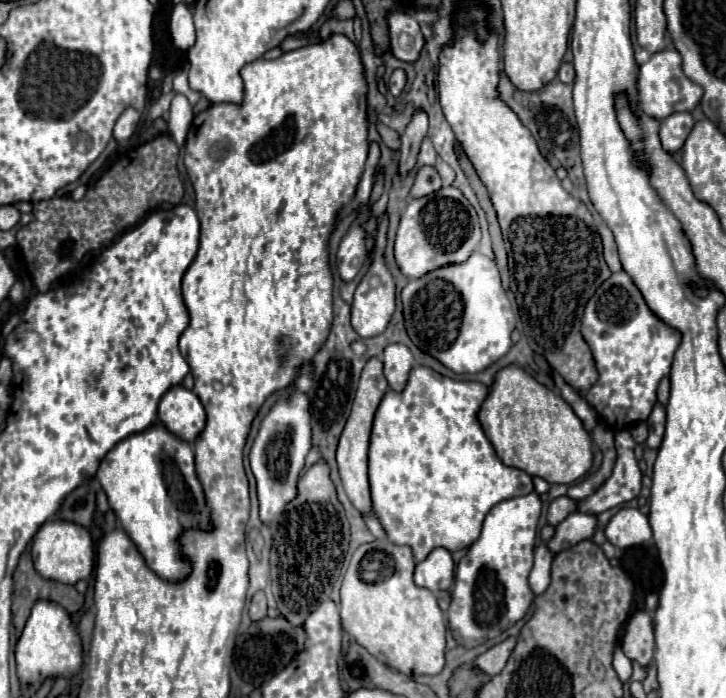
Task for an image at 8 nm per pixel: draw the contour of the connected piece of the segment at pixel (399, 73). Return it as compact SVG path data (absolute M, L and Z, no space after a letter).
M394 70L394 74L388 80L388 90L392 92L392 96L400 96L404 86L406 86L406 74L404 74L404 70Z

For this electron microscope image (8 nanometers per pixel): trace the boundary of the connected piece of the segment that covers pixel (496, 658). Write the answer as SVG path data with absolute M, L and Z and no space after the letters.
M506 638L504 642L492 646L488 652L484 652L482 656L478 656L474 664L482 672L486 672L488 676L496 676L504 668L504 664L508 662L514 646L516 646L516 638Z

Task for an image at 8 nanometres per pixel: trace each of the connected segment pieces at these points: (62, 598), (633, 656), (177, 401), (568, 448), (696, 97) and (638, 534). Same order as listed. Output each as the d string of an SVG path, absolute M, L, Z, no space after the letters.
M24 552L20 556L18 568L14 570L14 594L12 594L12 626L16 640L20 638L26 620L32 612L32 606L38 600L50 600L60 604L68 614L76 612L84 604L84 596L74 588L54 580L42 578L32 562L32 556Z
M640 610L636 612L628 624L622 638L622 650L632 660L638 662L642 668L650 664L654 654L654 640L652 640L652 618Z
M184 386L170 388L158 406L158 418L168 432L184 442L196 442L206 426L206 412L200 398Z
M506 366L496 374L478 420L502 464L540 476L548 484L572 484L592 468L592 438L582 420L562 396L536 382L522 368Z
M674 48L660 50L660 52L652 54L648 62L640 64L636 90L638 90L640 110L656 120L664 120L672 112L690 112L694 106L698 106L698 102L702 98L702 88L684 76L682 58Z
M622 508L606 526L606 538L620 550L644 544L652 538L648 518L636 508Z

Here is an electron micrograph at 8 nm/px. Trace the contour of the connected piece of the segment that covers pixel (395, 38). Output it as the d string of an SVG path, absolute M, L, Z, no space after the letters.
M392 10L388 16L388 32L390 32L390 50L398 60L412 62L420 54L424 46L424 38L420 36L420 26L412 18L410 12Z

